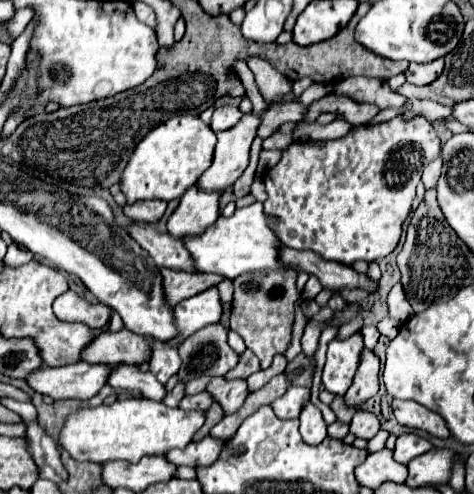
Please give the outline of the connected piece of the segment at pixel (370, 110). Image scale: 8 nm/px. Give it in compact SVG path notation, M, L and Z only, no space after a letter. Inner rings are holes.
M326 94L324 98L312 102L304 114L302 122L314 122L322 112L338 112L344 120L348 120L352 126L354 124L366 124L378 114L376 104L362 104L356 102L348 96L336 96L336 94Z

